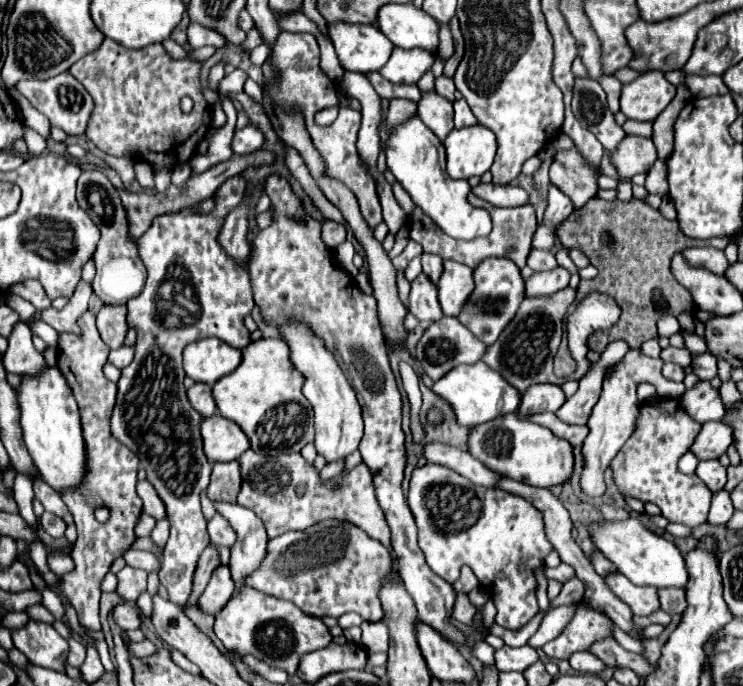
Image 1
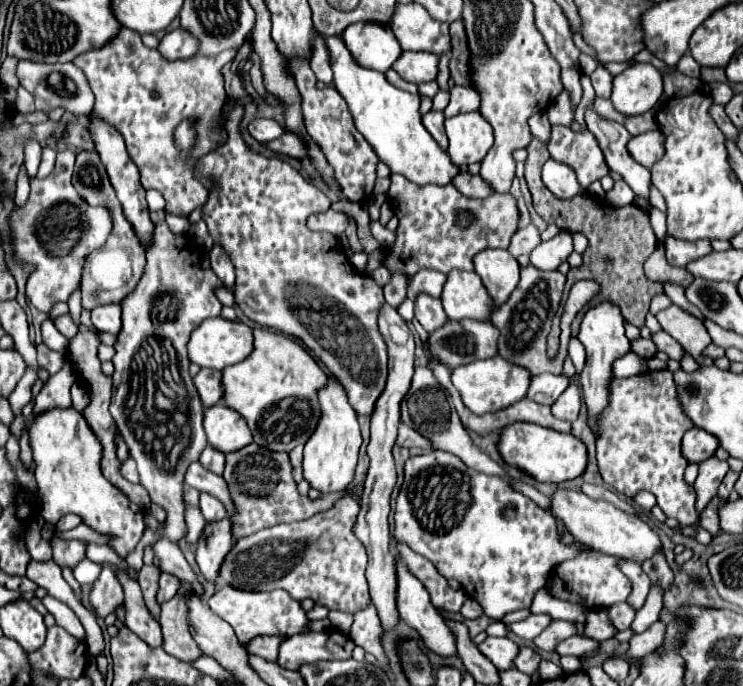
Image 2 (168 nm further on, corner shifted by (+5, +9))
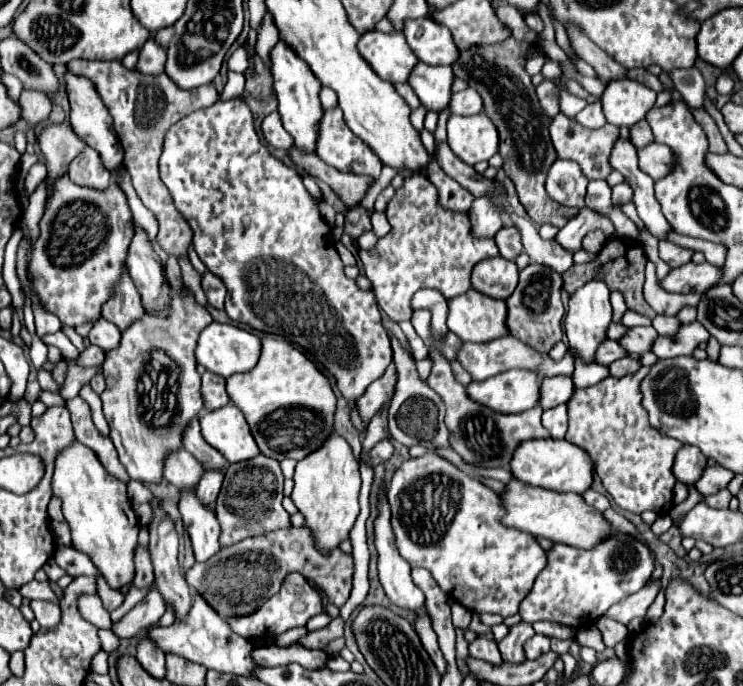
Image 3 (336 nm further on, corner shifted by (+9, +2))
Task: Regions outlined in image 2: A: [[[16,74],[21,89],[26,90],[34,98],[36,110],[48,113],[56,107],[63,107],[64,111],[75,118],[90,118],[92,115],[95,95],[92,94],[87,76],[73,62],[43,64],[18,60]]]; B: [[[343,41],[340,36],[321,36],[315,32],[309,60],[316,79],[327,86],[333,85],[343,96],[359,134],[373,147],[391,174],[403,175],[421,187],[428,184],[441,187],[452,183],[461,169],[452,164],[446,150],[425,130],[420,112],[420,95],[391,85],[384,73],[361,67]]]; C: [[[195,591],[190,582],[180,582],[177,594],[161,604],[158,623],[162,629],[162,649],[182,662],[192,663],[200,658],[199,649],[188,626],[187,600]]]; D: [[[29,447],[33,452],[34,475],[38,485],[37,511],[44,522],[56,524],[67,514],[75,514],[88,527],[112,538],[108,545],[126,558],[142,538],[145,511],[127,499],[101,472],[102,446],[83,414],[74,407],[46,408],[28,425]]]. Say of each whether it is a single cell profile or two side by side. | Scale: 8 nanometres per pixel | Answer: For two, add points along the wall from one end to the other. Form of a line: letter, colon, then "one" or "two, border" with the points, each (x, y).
A: one
B: two, border (324, 36), (323, 43), (328, 52), (328, 61), (333, 75), (331, 81), (333, 84)
C: one
D: one

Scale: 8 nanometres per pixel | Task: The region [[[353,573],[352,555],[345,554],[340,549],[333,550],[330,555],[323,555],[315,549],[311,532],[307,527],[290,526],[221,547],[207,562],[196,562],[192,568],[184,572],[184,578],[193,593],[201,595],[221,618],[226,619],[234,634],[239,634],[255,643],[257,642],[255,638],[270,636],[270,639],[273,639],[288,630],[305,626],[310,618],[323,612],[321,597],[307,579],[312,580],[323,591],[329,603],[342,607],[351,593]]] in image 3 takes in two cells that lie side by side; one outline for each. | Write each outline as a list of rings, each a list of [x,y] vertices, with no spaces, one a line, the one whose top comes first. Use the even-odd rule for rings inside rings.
[[[290,526],[221,547],[207,562],[196,562],[184,572],[184,578],[193,593],[201,595],[221,618],[228,619],[256,612],[270,596],[279,592],[283,579],[291,573],[301,573],[306,579],[312,580],[327,596],[329,603],[342,607],[352,589],[353,557],[340,549],[323,555],[315,549],[307,527]]]
[[[291,573],[283,579],[279,592],[270,596],[256,612],[247,616],[228,618],[226,622],[234,634],[255,643],[255,638],[270,636],[270,639],[273,639],[288,630],[305,626],[310,618],[323,612],[323,607],[320,595],[310,586],[307,579],[301,573]]]

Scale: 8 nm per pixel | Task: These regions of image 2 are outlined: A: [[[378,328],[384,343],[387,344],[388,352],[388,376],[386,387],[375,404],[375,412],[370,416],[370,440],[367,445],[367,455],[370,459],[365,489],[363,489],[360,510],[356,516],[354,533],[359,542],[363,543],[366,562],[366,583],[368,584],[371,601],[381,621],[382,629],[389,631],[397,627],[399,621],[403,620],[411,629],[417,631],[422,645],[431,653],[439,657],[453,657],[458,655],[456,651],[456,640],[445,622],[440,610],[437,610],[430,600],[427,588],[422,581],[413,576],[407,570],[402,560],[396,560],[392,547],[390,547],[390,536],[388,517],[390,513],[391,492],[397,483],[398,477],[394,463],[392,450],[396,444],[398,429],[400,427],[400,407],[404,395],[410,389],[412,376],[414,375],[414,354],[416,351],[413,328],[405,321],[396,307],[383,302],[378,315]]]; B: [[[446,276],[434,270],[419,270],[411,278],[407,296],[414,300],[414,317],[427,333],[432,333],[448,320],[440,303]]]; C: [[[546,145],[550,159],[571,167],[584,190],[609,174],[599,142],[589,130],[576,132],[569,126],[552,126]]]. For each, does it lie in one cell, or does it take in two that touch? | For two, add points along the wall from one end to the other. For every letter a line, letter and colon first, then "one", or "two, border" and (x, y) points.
A: two, border (397, 560), (395, 563), (395, 601), (401, 619)
B: two, border (439, 298), (427, 292), (422, 292), (414, 300)
C: one

